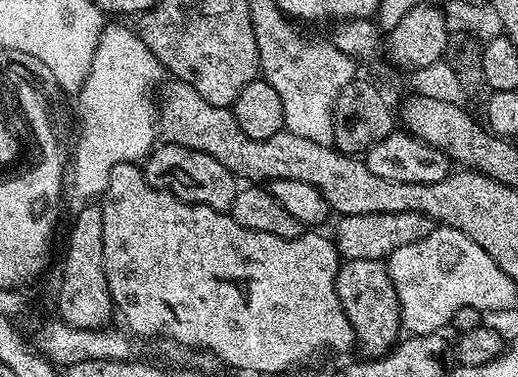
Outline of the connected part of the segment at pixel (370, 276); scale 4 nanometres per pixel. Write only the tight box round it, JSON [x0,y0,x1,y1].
[336,259,402,356]

